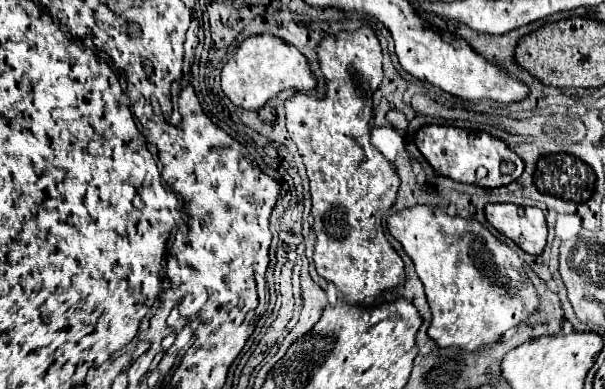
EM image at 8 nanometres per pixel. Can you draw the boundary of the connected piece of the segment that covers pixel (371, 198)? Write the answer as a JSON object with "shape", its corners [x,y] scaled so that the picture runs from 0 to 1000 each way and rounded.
{"shape":[[[602,72],[536,98],[526,123],[526,149],[532,190],[542,211],[542,242],[536,257],[519,257],[499,242],[473,257],[473,329],[479,355],[493,375],[496,401],[502,406],[502,427],[512,458],[519,560],[516,586],[526,617],[519,632],[522,699],[539,725],[549,725],[565,751],[565,766],[572,776],[579,776],[582,787],[598,787],[612,771],[621,771],[631,751],[671,725],[668,674],[631,596],[631,555],[655,524],[661,458],[651,427],[635,411],[628,386],[618,380],[612,360],[615,247],[631,211],[631,129],[618,82]]]}

